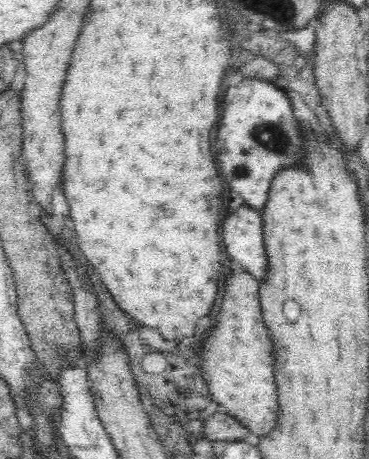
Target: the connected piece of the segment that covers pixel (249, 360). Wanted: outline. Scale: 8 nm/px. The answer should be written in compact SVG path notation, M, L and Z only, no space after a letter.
M246 270L234 273L231 271L224 278L226 292L214 327L198 349L198 369L202 373L202 379L206 381L210 399L246 427L250 434L262 436L276 426L278 401L272 343L268 341L260 309L259 280Z

